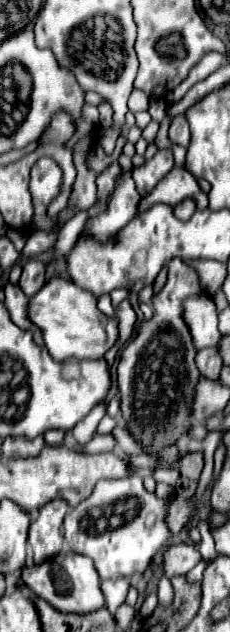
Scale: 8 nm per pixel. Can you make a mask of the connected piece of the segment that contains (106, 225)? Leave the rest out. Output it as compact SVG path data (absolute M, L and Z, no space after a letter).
M126 172L114 190L114 196L110 198L110 206L106 214L100 214L98 220L92 220L86 230L94 234L94 238L98 240L106 240L110 234L126 226L126 222L130 222L130 218L136 214L138 202L140 202L140 194L134 188L132 174Z

